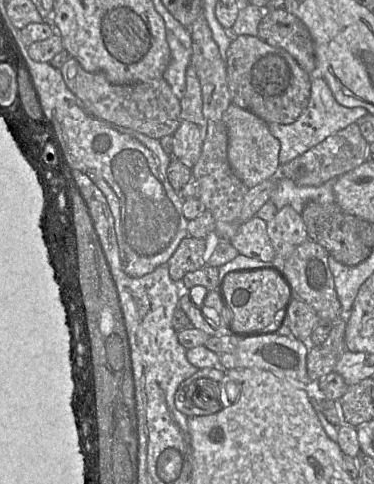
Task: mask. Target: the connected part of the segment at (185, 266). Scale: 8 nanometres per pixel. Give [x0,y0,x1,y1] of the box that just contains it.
[167,233,218,283]

